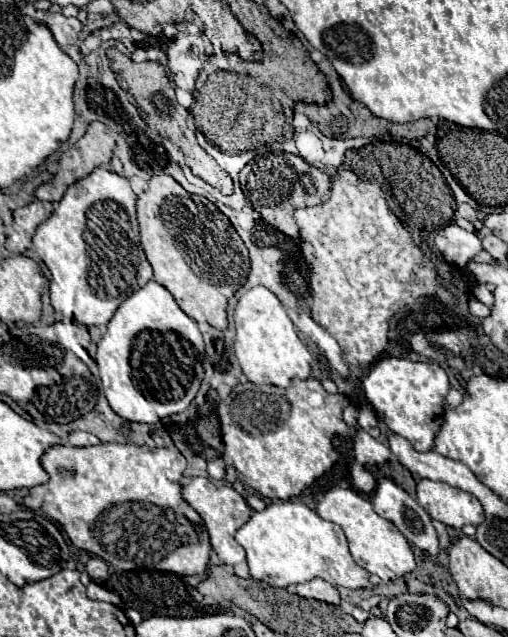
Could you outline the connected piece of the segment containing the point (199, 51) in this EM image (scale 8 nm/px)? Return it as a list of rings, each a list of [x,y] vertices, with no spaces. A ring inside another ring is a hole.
[[[183,22],[175,24],[177,36],[167,44],[167,58],[169,58],[169,72],[173,76],[173,84],[181,90],[193,92],[195,80],[203,62],[207,60],[205,46],[199,34],[189,34]]]

